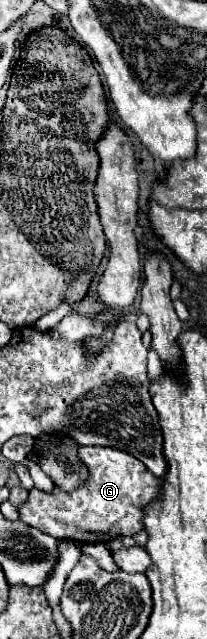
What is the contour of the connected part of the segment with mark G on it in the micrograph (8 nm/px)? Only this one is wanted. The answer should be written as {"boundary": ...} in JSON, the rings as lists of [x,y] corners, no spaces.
{"boundary":[[[79,446],[77,448],[79,462],[87,468],[89,476],[83,486],[79,486],[73,492],[65,492],[59,486],[53,486],[51,492],[31,488],[27,502],[19,506],[19,520],[25,524],[33,524],[35,528],[41,528],[41,532],[47,532],[55,538],[69,538],[79,544],[87,542],[107,542],[111,536],[135,536],[139,530],[143,530],[143,510],[147,504],[155,502],[159,498],[161,480],[153,476],[141,460],[135,456],[107,446]]]}

